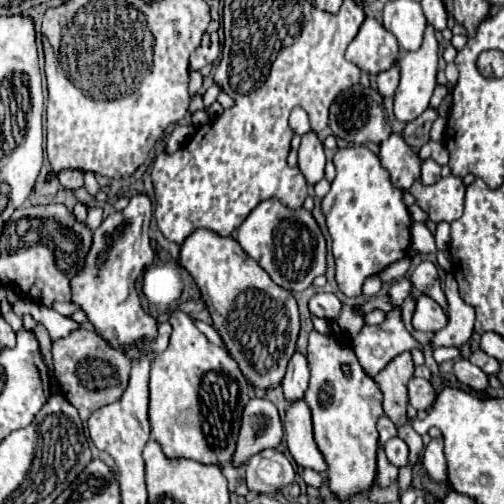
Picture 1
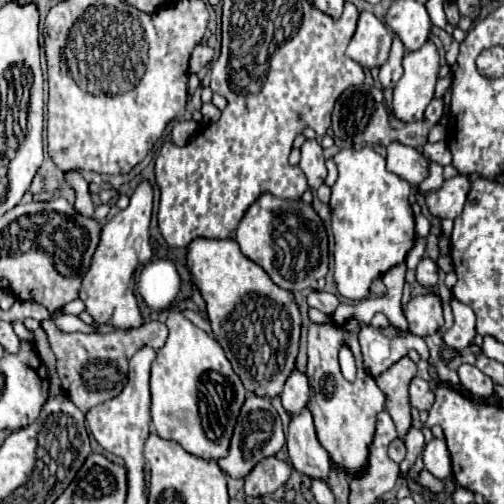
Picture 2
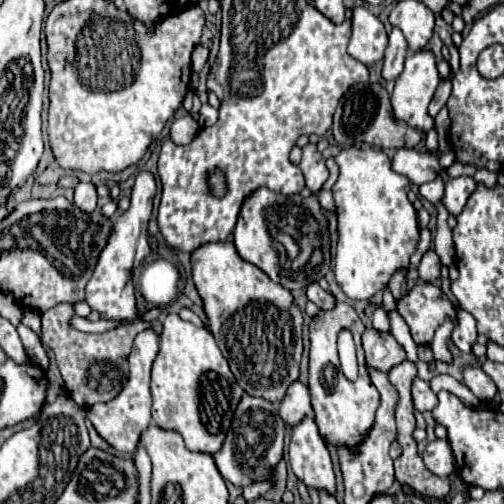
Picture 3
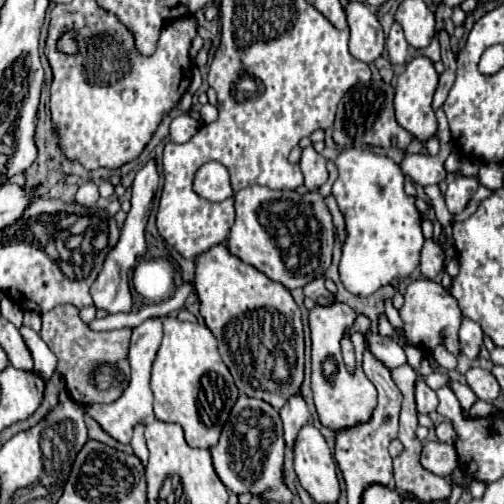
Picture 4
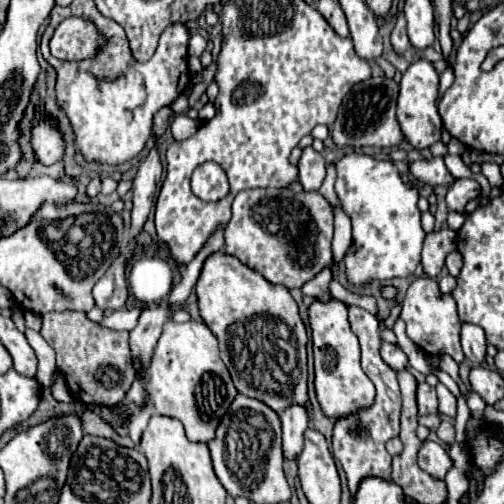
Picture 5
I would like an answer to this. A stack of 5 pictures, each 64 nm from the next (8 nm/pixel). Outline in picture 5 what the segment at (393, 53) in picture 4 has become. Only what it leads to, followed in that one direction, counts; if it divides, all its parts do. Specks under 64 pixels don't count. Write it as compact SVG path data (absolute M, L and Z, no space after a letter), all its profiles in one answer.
M402 12L398 14L396 26L394 26L394 30L392 30L392 46L394 46L394 50L396 50L398 54L402 54L402 52L410 46L408 34L406 34L406 18L404 18Z

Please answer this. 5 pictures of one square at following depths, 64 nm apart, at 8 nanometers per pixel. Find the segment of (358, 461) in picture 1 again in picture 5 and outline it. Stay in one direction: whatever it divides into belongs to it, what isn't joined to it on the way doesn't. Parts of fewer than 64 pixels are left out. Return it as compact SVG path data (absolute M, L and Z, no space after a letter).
M336 298L328 302L314 300L308 308L310 328L312 328L312 344L314 344L314 370L316 370L316 396L330 418L340 418L356 408L366 408L374 400L374 384L360 368L360 344L358 336L350 330L348 310Z

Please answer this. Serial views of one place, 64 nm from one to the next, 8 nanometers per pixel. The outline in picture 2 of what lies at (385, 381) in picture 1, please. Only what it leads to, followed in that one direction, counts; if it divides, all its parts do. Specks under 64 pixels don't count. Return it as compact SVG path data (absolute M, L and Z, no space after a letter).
M410 358L398 360L388 372L384 372L380 378L376 378L380 390L386 394L386 408L396 424L398 438L404 440L408 430L412 428L412 416L410 416L410 396L408 386L412 378L416 376L416 364Z

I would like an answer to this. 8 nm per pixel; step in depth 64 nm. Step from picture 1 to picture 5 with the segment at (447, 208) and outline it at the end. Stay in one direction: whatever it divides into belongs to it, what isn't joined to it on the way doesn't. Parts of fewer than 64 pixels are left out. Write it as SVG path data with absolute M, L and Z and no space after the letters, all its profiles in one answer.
M460 178L450 186L446 194L446 204L450 210L462 212L470 200L480 198L480 192L480 184L474 178Z

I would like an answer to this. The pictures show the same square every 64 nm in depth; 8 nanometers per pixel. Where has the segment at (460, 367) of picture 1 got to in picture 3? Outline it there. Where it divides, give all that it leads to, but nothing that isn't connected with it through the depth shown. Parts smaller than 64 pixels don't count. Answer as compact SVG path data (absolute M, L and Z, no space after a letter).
M468 366L464 370L464 384L482 402L490 402L498 394L498 388L496 388L494 380L480 366Z

